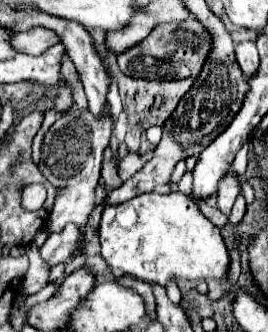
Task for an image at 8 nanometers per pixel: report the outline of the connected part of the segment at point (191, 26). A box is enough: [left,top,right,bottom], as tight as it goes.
[117,18,213,80]

